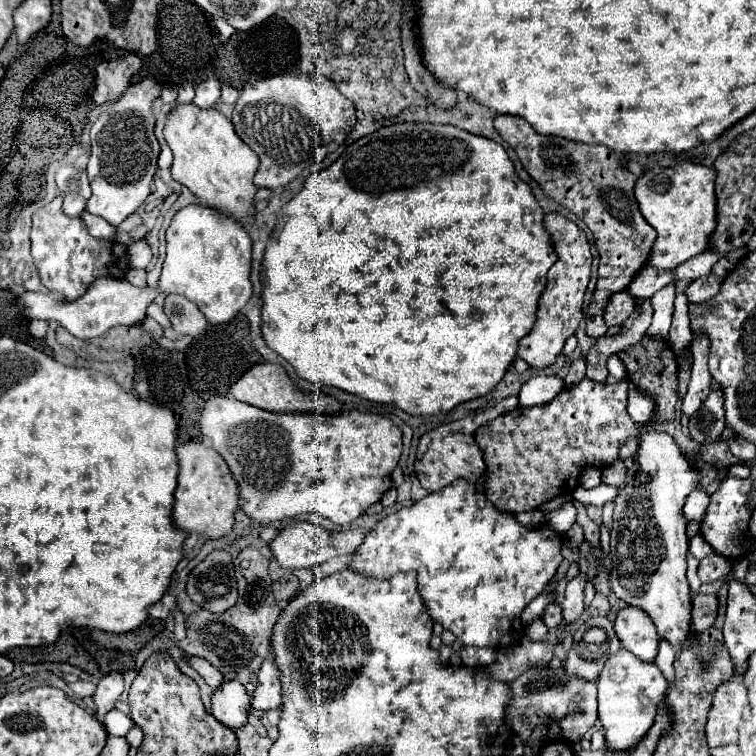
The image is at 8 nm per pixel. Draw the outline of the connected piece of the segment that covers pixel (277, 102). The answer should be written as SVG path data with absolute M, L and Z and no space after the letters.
M285 73L247 83L241 89L233 111L233 125L235 133L261 161L253 183L277 189L295 179L309 163L325 159L347 139L355 125L355 107L323 75Z

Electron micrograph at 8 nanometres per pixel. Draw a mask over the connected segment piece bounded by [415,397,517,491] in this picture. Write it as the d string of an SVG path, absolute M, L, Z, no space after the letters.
M507 397L501 403L497 403L495 407L481 411L481 415L469 415L461 421L441 425L435 431L425 433L419 441L419 447L417 447L417 451L423 451L423 455L419 455L415 459L415 473L417 473L417 479L421 481L421 485L427 491L439 491L445 485L449 485L451 481L455 481L459 477L467 477L467 479L477 479L477 485L481 489L481 473L483 473L485 465L483 465L481 449L475 445L473 433L477 427L485 425L487 421L491 421L491 419L495 419L495 417L515 409L515 407L517 407L517 397Z

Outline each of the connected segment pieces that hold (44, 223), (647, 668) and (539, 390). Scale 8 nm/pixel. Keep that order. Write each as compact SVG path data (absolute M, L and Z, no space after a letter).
M59 195L33 215L31 255L39 271L41 283L49 291L61 293L67 301L75 301L99 277L125 277L129 271L129 257L123 243L91 237L81 217L71 219L63 213L61 201L63 197Z
M625 649L611 655L597 677L599 721L605 731L605 749L631 751L637 747L645 733L651 729L657 709L665 699L667 687L669 683L655 663L645 663Z
M537 375L523 383L519 391L519 407L537 407L551 401L563 389L563 379L551 375Z

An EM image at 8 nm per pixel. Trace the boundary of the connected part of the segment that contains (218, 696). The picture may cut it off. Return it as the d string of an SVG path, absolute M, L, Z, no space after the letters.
M223 681L211 695L211 715L233 731L247 725L249 711L251 697L239 681Z

